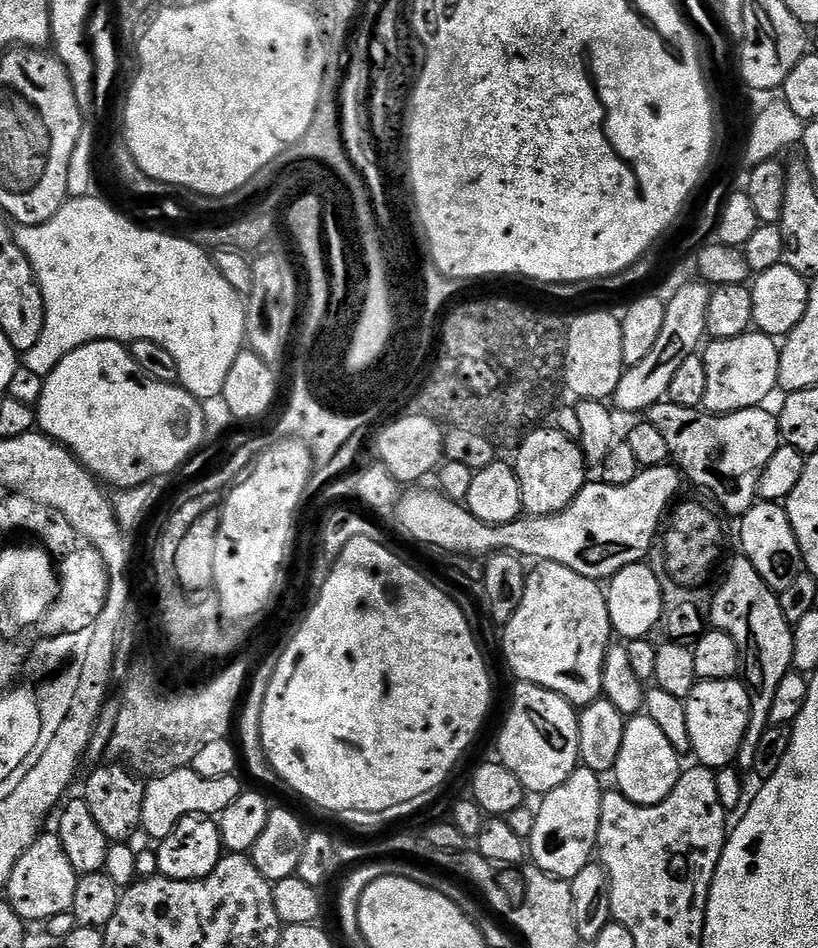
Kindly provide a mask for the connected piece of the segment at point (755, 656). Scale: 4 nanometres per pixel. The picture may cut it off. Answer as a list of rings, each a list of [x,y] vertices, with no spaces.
[[[743,554],[737,555],[737,560],[729,566],[724,581],[717,586],[716,593],[712,596],[710,624],[715,631],[730,634],[730,638],[734,638],[738,646],[740,672],[750,698],[746,738],[742,738],[738,764],[741,769],[751,770],[754,766],[754,754],[758,751],[758,742],[770,727],[770,705],[774,703],[778,682],[782,682],[782,678],[786,678],[786,674],[793,671],[792,625],[782,618],[777,593],[769,590],[766,582],[758,578],[758,570],[754,570],[754,566]]]

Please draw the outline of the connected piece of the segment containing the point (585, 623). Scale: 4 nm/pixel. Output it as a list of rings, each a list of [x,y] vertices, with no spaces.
[[[540,562],[527,573],[524,581],[524,593],[518,610],[514,610],[508,623],[503,625],[504,660],[508,668],[517,677],[517,681],[542,686],[554,694],[569,700],[577,709],[586,707],[601,699],[602,670],[604,658],[614,640],[610,614],[607,613],[605,589],[597,581],[582,574],[574,574],[561,564]]]

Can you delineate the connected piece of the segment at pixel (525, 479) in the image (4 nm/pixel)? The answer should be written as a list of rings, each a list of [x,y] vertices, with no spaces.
[[[555,426],[544,427],[529,431],[515,449],[514,467],[520,483],[522,509],[529,516],[552,516],[561,512],[563,508],[570,506],[572,499],[584,489],[586,483],[585,452],[579,443]]]

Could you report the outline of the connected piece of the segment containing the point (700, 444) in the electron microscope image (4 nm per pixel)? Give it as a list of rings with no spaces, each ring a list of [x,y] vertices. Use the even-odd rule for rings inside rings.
[[[661,402],[648,409],[646,420],[662,434],[671,463],[679,468],[681,477],[694,487],[709,492],[733,518],[739,518],[757,503],[756,490],[762,470],[782,447],[779,419],[766,409],[761,406],[709,414],[704,410]]]

